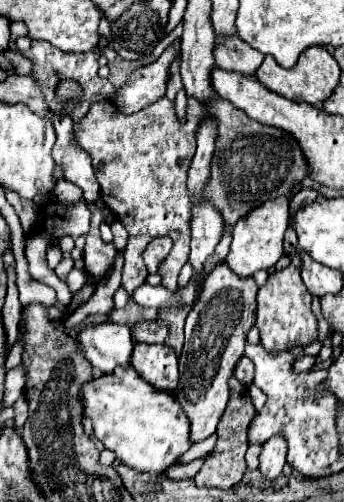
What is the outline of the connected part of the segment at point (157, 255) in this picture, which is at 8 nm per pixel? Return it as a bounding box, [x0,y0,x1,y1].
[144,237,172,275]

